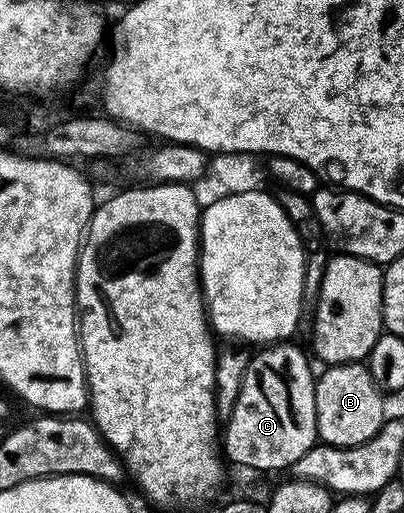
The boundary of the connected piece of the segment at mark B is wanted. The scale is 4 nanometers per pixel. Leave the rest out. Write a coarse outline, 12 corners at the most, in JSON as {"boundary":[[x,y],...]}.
{"boundary":[[366,363],[315,381],[315,431],[333,447],[368,442],[385,421]]}

